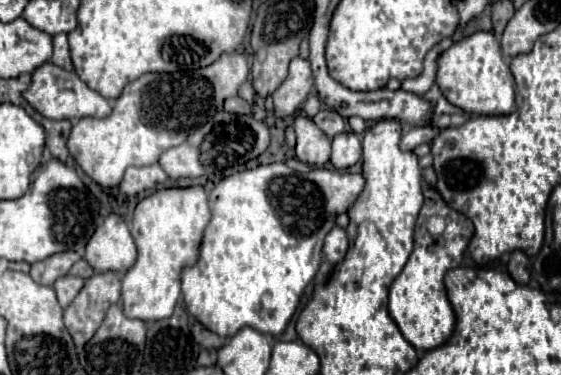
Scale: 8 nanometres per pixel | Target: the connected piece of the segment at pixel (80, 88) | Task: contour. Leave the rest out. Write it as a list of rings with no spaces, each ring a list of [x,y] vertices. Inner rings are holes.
[[[45,62],[43,66],[35,68],[33,76],[31,76],[31,86],[23,92],[23,98],[45,118],[53,118],[53,120],[71,120],[71,118],[105,118],[111,112],[111,104],[109,100],[105,100],[101,94],[93,92],[91,88],[87,88],[85,82],[79,80],[79,76],[75,72],[67,72],[59,66],[55,66],[53,62]]]

